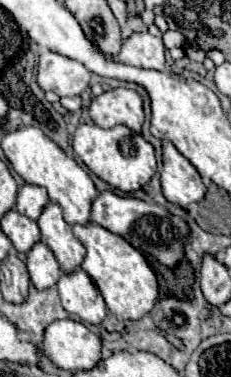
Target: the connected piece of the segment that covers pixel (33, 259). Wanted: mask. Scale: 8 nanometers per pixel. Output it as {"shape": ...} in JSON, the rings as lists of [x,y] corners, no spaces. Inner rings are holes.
{"shape":[[[37,241],[27,253],[27,271],[37,289],[53,287],[53,281],[57,281],[63,273],[53,251],[43,241]]]}

